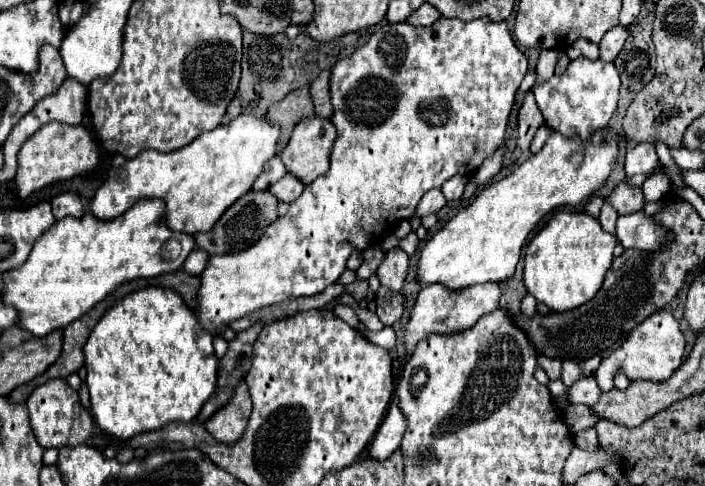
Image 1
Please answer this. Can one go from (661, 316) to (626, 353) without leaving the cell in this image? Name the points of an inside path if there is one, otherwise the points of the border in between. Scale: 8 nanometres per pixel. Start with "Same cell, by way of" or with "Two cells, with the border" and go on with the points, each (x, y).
Same cell, by way of (665, 319), (663, 332)

